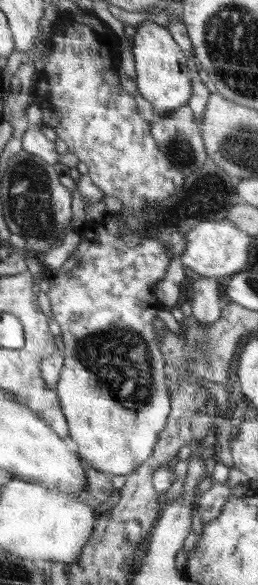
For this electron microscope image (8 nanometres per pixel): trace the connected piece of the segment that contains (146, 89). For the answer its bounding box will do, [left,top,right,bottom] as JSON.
[132,20,194,117]

